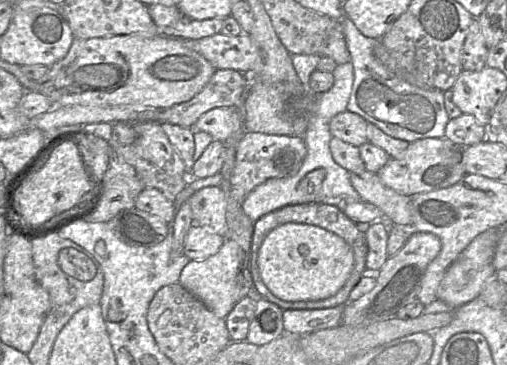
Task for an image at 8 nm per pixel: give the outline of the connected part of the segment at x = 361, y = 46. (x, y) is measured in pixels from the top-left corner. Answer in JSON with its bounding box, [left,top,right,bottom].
[341,16,450,143]

